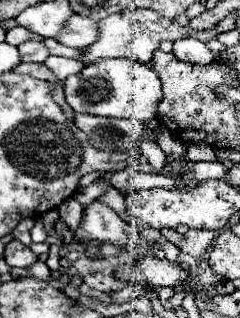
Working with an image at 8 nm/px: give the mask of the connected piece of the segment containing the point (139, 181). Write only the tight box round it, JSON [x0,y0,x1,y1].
[129,174,174,190]

